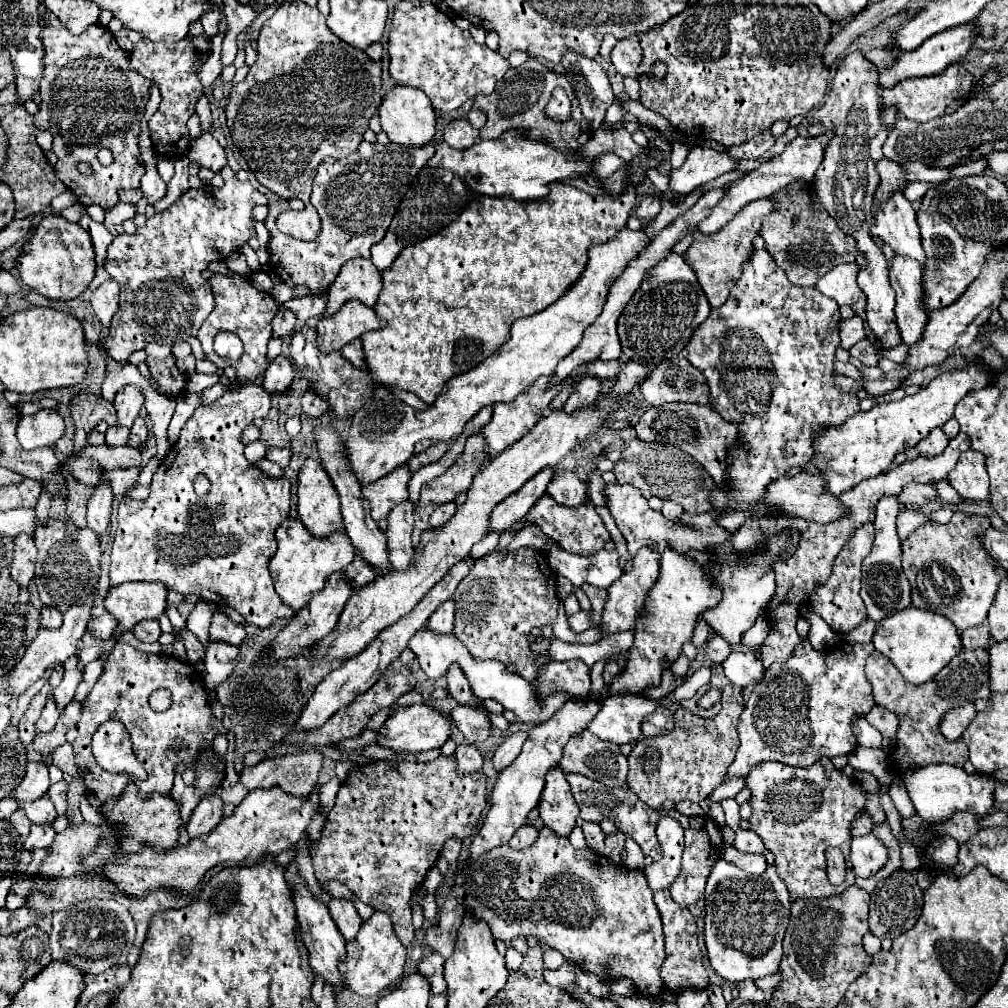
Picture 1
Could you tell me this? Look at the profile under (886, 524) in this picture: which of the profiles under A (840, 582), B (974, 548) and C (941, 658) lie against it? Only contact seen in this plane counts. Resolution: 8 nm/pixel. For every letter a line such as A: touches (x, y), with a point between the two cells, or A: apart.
A: touches (861, 572)
B: touches (904, 574)
C: touches (893, 613)

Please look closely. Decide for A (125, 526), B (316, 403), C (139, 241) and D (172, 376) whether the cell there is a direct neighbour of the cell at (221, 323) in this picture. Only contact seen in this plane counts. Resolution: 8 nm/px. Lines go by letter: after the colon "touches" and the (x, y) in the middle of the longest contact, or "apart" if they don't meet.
A: touches (245, 383)
B: apart
C: touches (213, 307)
D: apart

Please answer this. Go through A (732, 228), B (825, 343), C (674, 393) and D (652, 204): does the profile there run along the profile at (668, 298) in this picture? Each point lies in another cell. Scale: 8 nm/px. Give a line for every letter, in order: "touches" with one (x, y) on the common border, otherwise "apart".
A: touches (697, 281)
B: touches (695, 329)
C: touches (668, 359)
D: apart

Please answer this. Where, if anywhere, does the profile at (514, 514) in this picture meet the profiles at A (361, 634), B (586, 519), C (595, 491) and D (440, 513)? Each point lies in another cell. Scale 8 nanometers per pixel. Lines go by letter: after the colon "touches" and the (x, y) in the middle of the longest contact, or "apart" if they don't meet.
A: touches (513, 493)
B: touches (532, 506)
C: apart
D: apart

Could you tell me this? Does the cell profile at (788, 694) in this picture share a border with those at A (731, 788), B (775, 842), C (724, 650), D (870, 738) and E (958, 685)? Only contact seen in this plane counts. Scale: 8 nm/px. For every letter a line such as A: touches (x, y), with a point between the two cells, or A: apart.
A: touches (736, 775)
B: touches (787, 763)
C: apart
D: touches (853, 731)
E: touches (866, 678)

